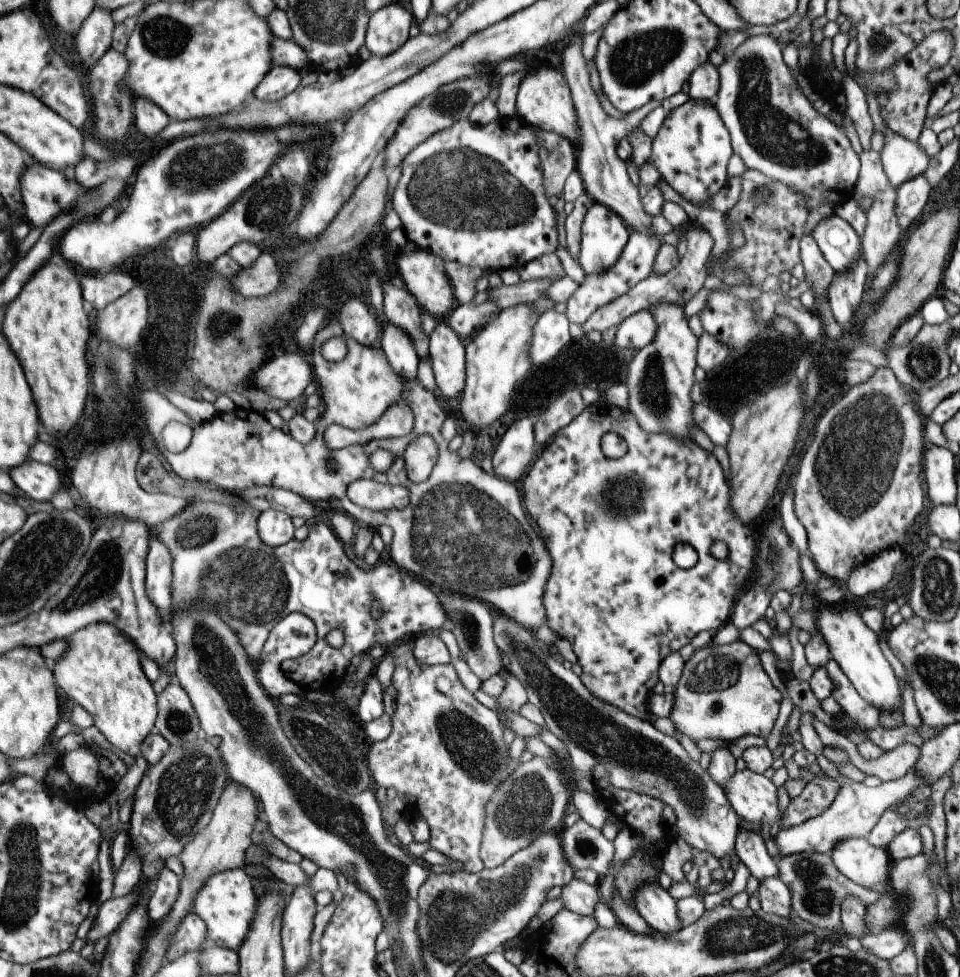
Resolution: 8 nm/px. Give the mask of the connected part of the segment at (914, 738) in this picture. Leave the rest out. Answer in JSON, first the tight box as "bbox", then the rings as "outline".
{"bbox":[860,724,941,751],"outline":[[[877,724],[867,731],[860,730],[867,736],[867,740],[878,746],[882,751],[890,751],[903,743],[911,743],[920,747],[924,742],[932,739],[941,728],[933,729],[923,724],[918,728],[913,728],[903,724],[899,728],[886,729]]]}

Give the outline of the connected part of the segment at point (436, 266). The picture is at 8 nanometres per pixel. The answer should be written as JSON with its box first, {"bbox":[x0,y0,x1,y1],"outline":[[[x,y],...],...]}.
{"bbox":[396,248,455,320],"outline":[[[399,248],[396,265],[397,274],[405,284],[404,288],[415,297],[422,312],[427,312],[437,320],[453,311],[455,304],[453,304],[452,286],[447,278],[442,258],[423,249],[404,251],[403,248]]]}

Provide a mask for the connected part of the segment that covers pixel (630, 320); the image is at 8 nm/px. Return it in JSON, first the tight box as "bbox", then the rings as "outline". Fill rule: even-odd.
{"bbox":[612,309,655,350],"outline":[[[641,309],[627,318],[624,318],[617,326],[612,343],[625,350],[635,348],[639,350],[654,339],[655,321],[647,309]]]}

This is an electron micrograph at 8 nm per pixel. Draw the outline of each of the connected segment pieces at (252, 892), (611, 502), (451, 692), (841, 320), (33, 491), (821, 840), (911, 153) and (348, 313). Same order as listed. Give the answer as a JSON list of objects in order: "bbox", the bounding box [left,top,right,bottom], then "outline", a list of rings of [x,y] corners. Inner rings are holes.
[{"bbox":[194,867,257,952],"outline":[[[235,867],[210,876],[194,900],[194,912],[207,923],[208,942],[233,949],[235,952],[250,930],[255,910],[257,910],[257,894],[254,881],[245,868]]]},{"bbox":[518,402,753,724],"outline":[[[597,402],[585,406],[567,426],[554,434],[537,460],[533,460],[523,474],[518,487],[527,516],[535,520],[537,528],[539,528],[540,539],[544,542],[545,550],[551,559],[550,573],[544,584],[542,596],[545,626],[551,632],[555,632],[559,638],[570,642],[576,656],[576,664],[582,670],[579,680],[595,698],[618,708],[625,714],[653,724],[657,717],[648,711],[647,698],[658,681],[658,666],[667,655],[677,653],[681,646],[689,644],[697,632],[708,630],[714,634],[717,627],[725,624],[729,616],[729,608],[733,604],[733,596],[741,588],[752,568],[753,536],[744,524],[733,518],[732,507],[728,499],[728,486],[721,465],[713,453],[699,447],[693,439],[674,437],[664,432],[646,433],[627,409],[620,409],[605,402]],[[609,431],[618,434],[626,444],[626,451],[616,459],[607,458],[600,449],[601,437]],[[717,540],[721,540],[726,546],[727,555],[723,560],[716,560],[709,553],[711,544]],[[677,542],[687,542],[696,552],[696,563],[689,569],[680,569],[671,561],[671,550]]]},{"bbox":[368,640,518,872],"outline":[[[409,640],[409,642],[401,641],[393,646],[392,665],[394,669],[390,682],[397,692],[396,708],[390,716],[389,734],[380,741],[370,741],[368,746],[368,768],[369,772],[371,772],[370,776],[377,786],[381,786],[381,788],[384,789],[393,788],[396,792],[396,796],[405,798],[407,807],[410,811],[412,810],[417,813],[415,816],[423,817],[429,829],[428,844],[433,850],[437,850],[439,854],[447,856],[447,858],[453,862],[456,861],[465,872],[479,872],[483,868],[479,851],[484,827],[484,817],[486,816],[484,813],[486,804],[489,802],[490,796],[494,793],[495,787],[504,781],[504,778],[514,770],[518,762],[514,763],[514,760],[510,757],[510,752],[508,751],[509,745],[503,741],[503,727],[501,726],[496,712],[487,709],[485,705],[479,704],[479,702],[475,700],[475,697],[461,684],[457,675],[455,675],[454,668],[451,667],[450,664],[445,666],[420,666],[413,658],[412,644],[413,642]]]},{"bbox":[826,254,867,331],"outline":[[[862,254],[845,272],[832,274],[826,295],[830,310],[841,330],[848,331],[851,328],[851,316],[860,301],[866,274],[867,265]]]},{"bbox":[9,459,61,502],"outline":[[[27,459],[9,472],[12,482],[37,502],[51,500],[61,488],[61,475],[53,465]]]},{"bbox":[773,767,931,856],"outline":[[[915,767],[909,768],[901,778],[881,781],[876,787],[867,787],[863,783],[843,778],[833,802],[826,811],[800,825],[780,829],[773,839],[778,844],[781,856],[800,852],[830,853],[836,843],[845,839],[865,839],[884,810],[901,803],[911,791],[923,784],[931,786]]]},{"bbox":[856,80,930,188],"outline":[[[862,80],[856,82],[864,93],[873,132],[880,132],[884,138],[882,149],[878,152],[883,172],[897,188],[902,182],[923,173],[930,158],[917,141],[907,140],[886,126],[879,114],[874,95],[867,90]]]},{"bbox":[338,297,380,347],"outline":[[[358,297],[347,300],[341,310],[339,310],[338,321],[343,334],[351,337],[363,346],[371,347],[380,335],[377,319],[373,315],[373,310],[367,308]]]}]

